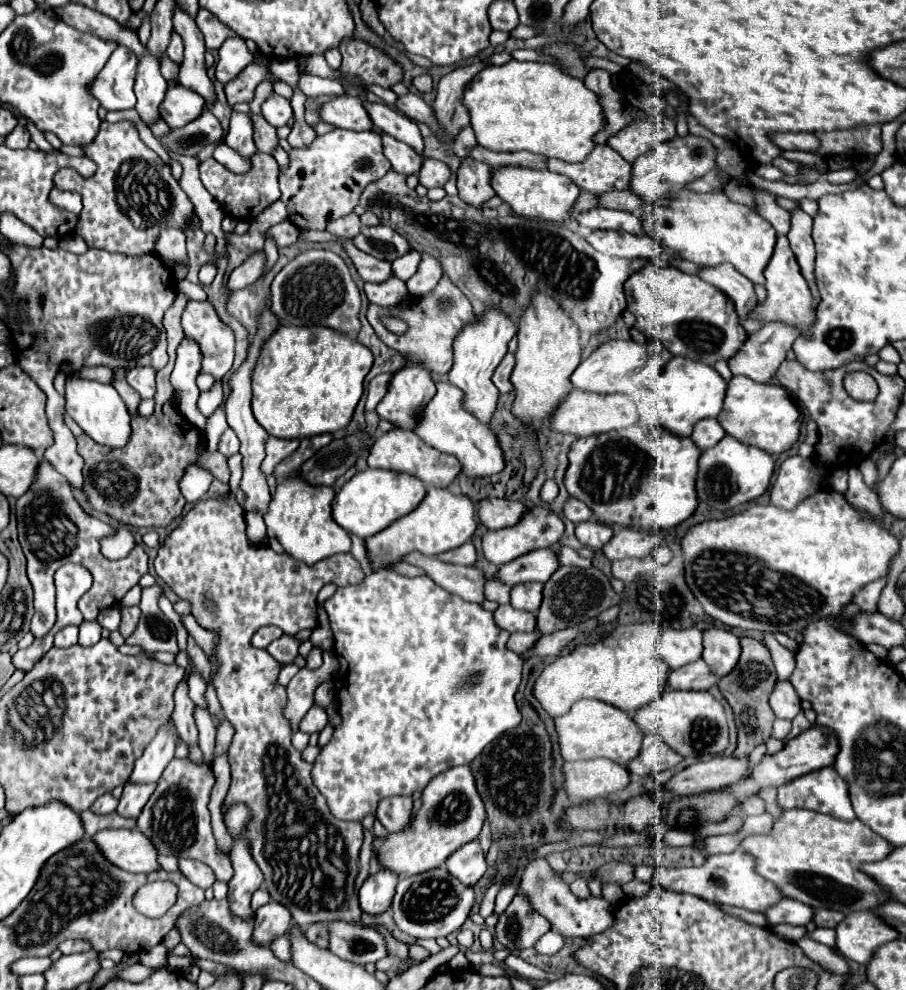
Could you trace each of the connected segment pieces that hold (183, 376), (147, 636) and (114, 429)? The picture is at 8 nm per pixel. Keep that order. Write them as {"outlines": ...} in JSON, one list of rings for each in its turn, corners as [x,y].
{"outlines":[[[[182,341],[178,347],[178,359],[176,359],[176,371],[174,371],[174,387],[180,391],[180,413],[192,425],[198,429],[206,427],[206,417],[198,411],[196,401],[198,401],[198,387],[196,387],[196,377],[200,373],[200,351],[192,341]]],[[[152,585],[152,587],[142,589],[140,625],[138,625],[136,633],[126,639],[126,643],[138,645],[144,651],[168,651],[168,653],[176,655],[178,653],[176,629],[158,607],[160,595],[162,595],[160,585]]],[[[80,377],[68,379],[66,381],[66,413],[84,429],[86,435],[90,435],[100,445],[106,445],[110,449],[120,449],[130,439],[132,417],[128,409],[124,409],[124,401],[120,401],[120,395],[112,385],[104,385],[104,383],[88,381]]]]}

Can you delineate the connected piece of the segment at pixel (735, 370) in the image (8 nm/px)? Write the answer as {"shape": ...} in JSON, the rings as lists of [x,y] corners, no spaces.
{"shape":[[[764,325],[760,331],[752,333],[748,341],[740,347],[740,353],[736,353],[728,361],[732,375],[744,375],[756,383],[768,383],[780,367],[780,361],[786,359],[786,353],[790,351],[794,339],[796,333],[792,333],[792,329],[784,329],[784,325]]]}

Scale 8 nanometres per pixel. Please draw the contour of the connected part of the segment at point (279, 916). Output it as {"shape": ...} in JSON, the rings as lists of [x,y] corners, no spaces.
{"shape":[[[276,901],[266,903],[256,911],[252,943],[260,947],[270,947],[274,939],[286,935],[286,931],[290,929],[290,921],[292,921],[292,915],[288,913],[288,909],[284,909],[284,905]]]}

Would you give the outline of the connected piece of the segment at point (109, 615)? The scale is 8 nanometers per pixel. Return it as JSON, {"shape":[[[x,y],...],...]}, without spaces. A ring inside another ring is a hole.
{"shape":[[[112,605],[112,607],[102,609],[98,615],[98,623],[102,627],[106,627],[108,631],[116,631],[120,627],[120,607]]]}

